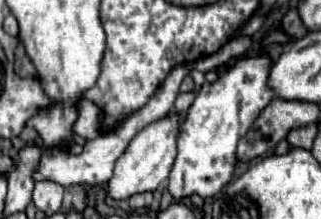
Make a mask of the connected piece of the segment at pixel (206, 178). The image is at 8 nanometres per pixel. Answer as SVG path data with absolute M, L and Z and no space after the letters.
M269 55L239 59L233 67L221 73L221 79L215 83L205 83L199 89L183 119L177 137L177 157L169 173L167 189L175 201L183 201L193 193L209 199L231 181L237 165L239 139L249 131L257 115L273 99L273 93L267 87L269 67Z

